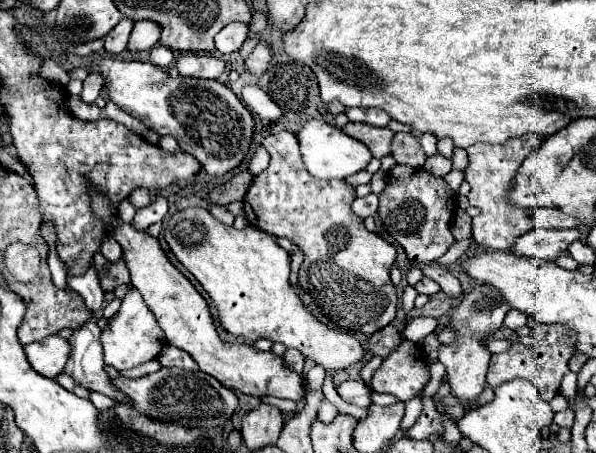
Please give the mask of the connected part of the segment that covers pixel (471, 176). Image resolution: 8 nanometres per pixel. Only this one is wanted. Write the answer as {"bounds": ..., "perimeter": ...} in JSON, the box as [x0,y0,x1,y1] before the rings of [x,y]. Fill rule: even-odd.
{"bounds":[465,134,579,250],"perimeter":[[[527,134],[523,138],[511,138],[503,144],[473,144],[467,148],[469,154],[469,166],[465,168],[465,180],[471,184],[469,202],[471,206],[477,206],[481,210],[479,216],[473,218],[473,240],[479,246],[485,246],[489,250],[507,250],[513,246],[517,236],[523,236],[525,232],[533,228],[577,228],[579,220],[563,214],[555,208],[515,208],[507,202],[507,188],[515,178],[517,168],[521,162],[541,144],[543,138],[537,134]]]}

